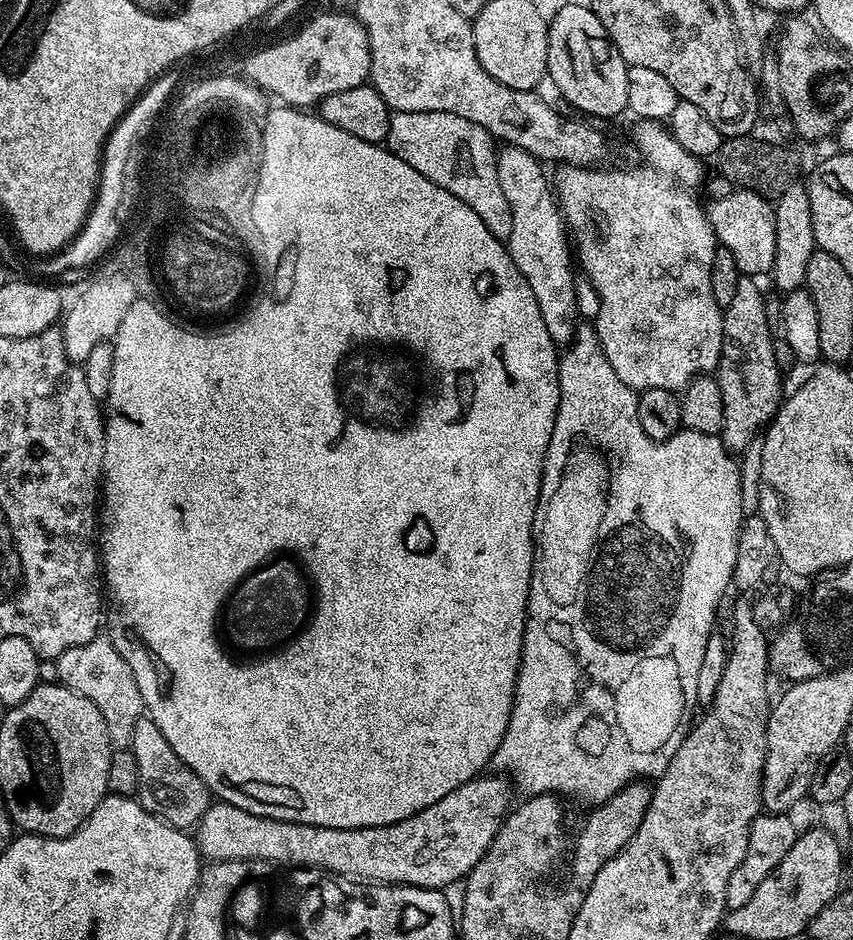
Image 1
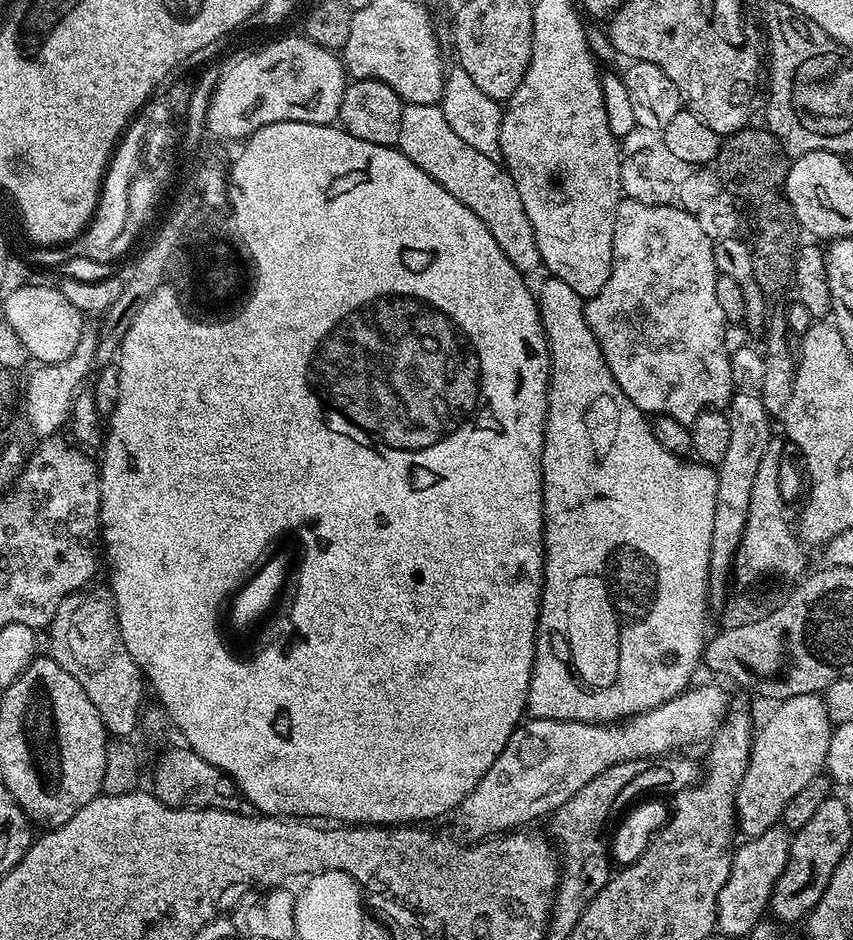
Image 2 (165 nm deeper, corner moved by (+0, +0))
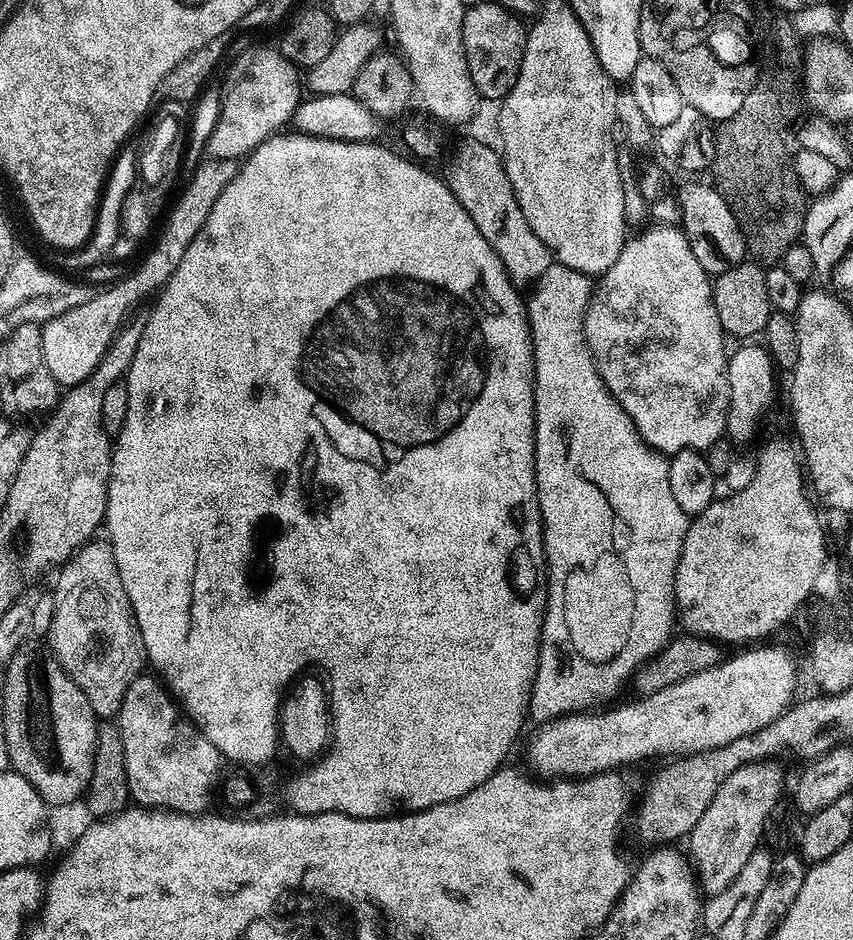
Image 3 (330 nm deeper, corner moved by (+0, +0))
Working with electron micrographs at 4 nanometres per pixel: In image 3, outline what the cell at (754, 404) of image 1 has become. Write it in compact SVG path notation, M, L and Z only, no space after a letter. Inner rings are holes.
M688 184L678 193L683 218L682 231L694 250L694 258L710 274L719 274L734 264L743 264L746 260L746 241L740 224L734 218L730 206L715 187L704 184Z

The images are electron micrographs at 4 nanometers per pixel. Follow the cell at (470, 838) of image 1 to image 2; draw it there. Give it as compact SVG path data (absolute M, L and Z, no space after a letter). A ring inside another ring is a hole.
M696 687L623 722L580 724L576 720L525 719L512 731L494 766L482 774L482 782L466 794L456 809L457 826L472 842L523 829L531 820L561 808L586 782L610 766L627 760L660 758L675 753L672 751L679 744L688 744L695 736L711 737L724 719L730 700L720 688Z

